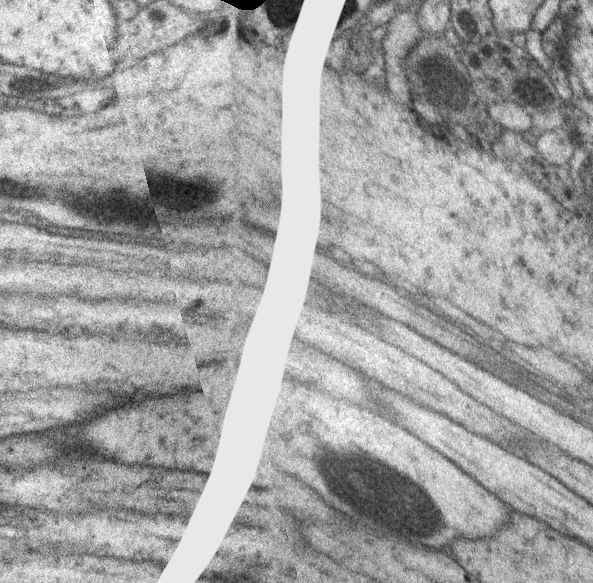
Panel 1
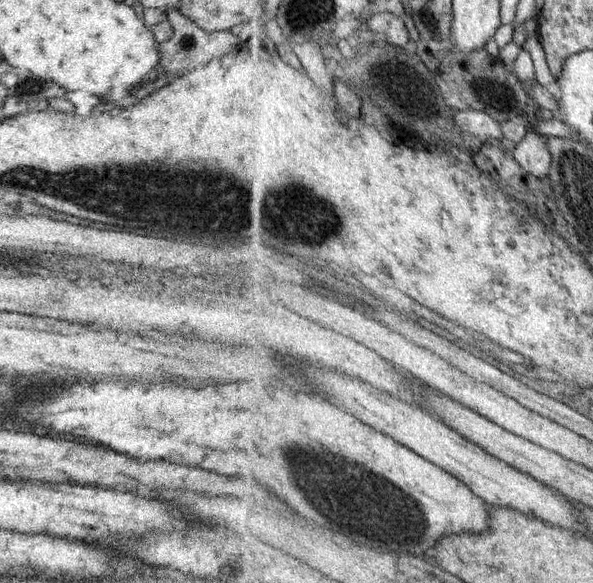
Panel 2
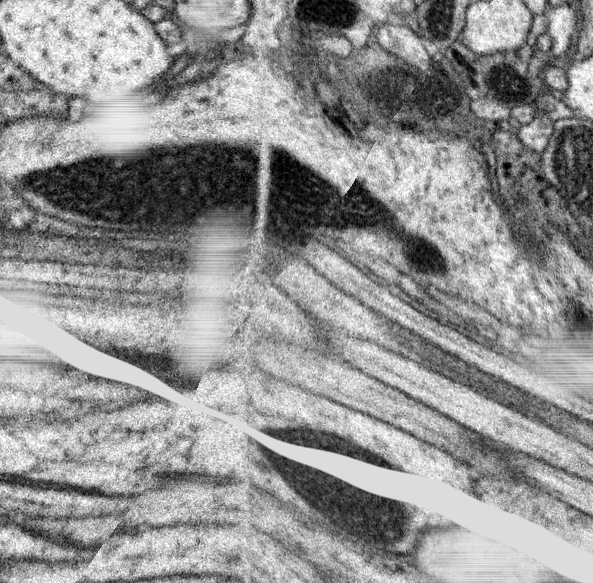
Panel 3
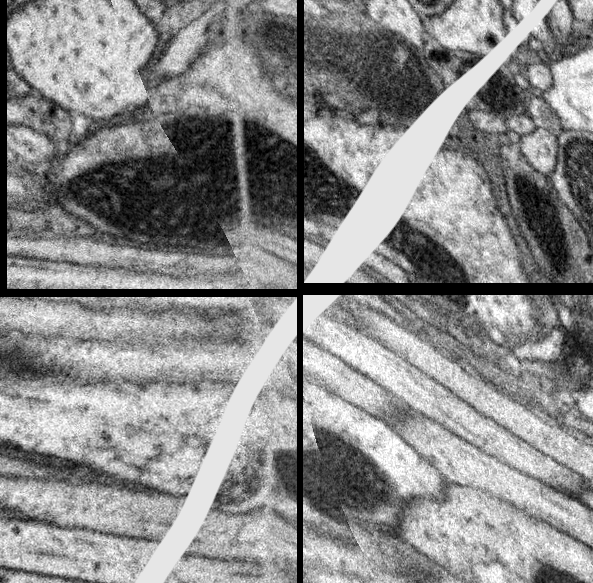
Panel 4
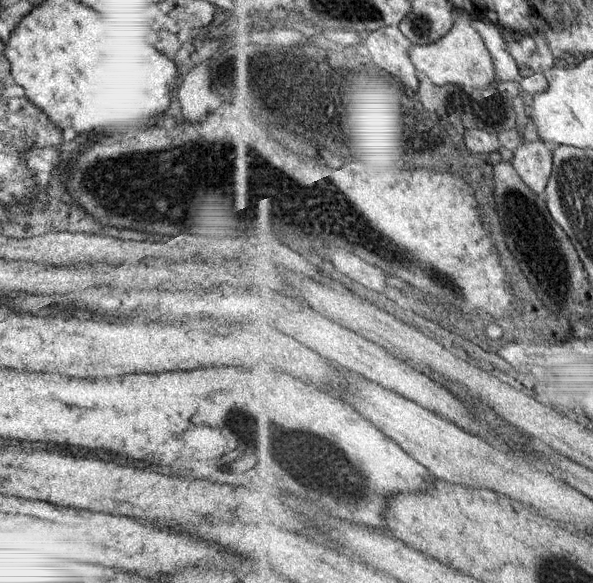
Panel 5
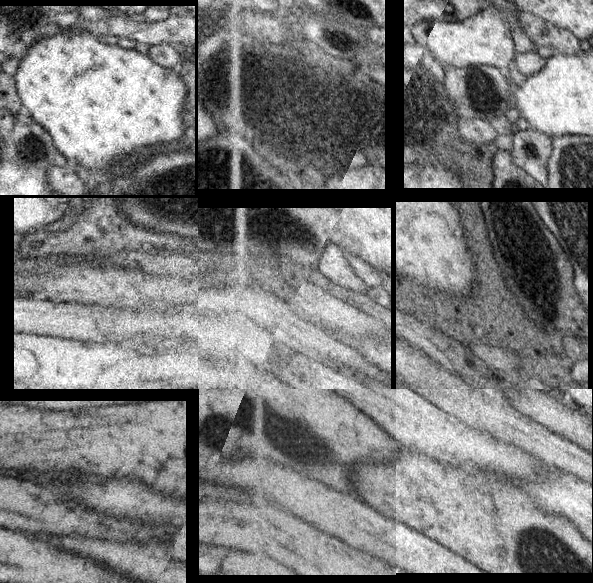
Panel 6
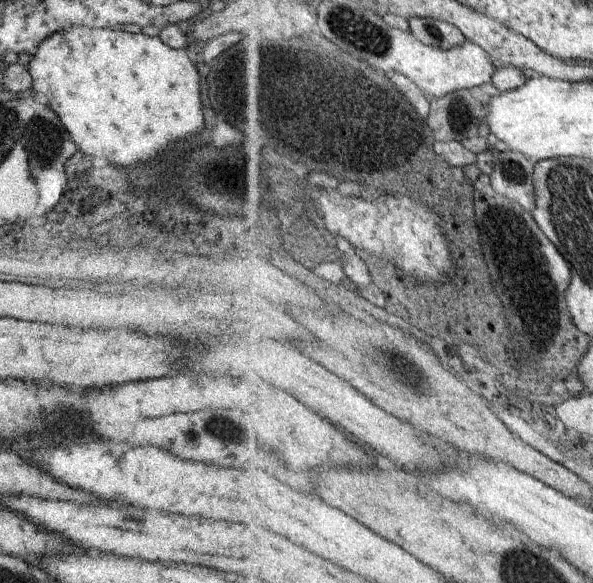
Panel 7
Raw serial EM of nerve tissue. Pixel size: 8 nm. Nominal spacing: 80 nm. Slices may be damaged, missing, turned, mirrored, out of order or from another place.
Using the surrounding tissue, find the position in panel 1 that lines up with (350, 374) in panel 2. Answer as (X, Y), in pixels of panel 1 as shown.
(363, 368)

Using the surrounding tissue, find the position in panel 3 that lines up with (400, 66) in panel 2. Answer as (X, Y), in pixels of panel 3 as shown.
(414, 74)

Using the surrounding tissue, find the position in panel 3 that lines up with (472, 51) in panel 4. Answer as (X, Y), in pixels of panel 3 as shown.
(493, 59)

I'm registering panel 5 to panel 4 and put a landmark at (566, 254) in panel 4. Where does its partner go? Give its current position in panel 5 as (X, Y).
(559, 263)

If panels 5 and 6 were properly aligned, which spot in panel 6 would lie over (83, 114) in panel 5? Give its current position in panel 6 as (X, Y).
(84, 128)

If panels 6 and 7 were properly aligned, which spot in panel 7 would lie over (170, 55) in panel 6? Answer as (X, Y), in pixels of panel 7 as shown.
(180, 36)

